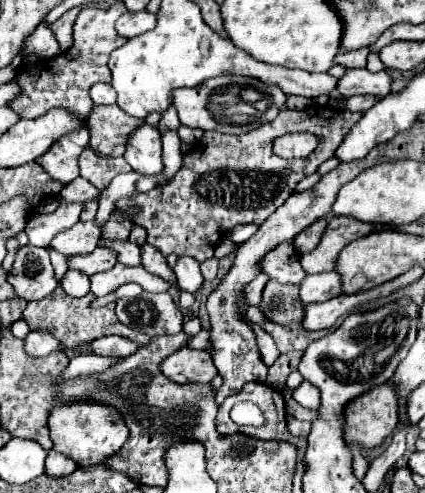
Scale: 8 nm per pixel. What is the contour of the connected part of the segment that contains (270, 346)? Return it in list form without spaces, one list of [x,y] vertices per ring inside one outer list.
[[[249,323],[251,327],[253,327],[253,331],[255,331],[255,335],[257,335],[257,345],[259,347],[259,353],[264,363],[270,367],[279,357],[280,352],[277,349],[275,342],[263,329],[259,329],[257,325],[253,325],[253,323]]]

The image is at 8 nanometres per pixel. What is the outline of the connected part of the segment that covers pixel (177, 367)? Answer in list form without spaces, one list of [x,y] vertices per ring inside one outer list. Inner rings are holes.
[[[189,345],[179,349],[177,353],[169,355],[159,369],[163,371],[163,375],[175,383],[193,383],[193,381],[211,381],[217,371],[215,365],[211,361],[211,355],[207,355],[207,351],[199,351],[199,349],[191,349]]]

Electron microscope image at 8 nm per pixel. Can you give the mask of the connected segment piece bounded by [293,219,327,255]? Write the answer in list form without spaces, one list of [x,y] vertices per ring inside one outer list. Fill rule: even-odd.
[[[319,219],[315,221],[311,227],[307,227],[305,231],[301,231],[297,237],[295,237],[295,249],[305,255],[307,251],[313,251],[317,245],[319,245],[319,239],[323,237],[323,229],[327,227],[327,221],[325,219]]]

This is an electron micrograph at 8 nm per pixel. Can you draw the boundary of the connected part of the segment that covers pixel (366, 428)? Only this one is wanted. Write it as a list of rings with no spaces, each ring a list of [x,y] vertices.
[[[391,383],[373,387],[371,391],[365,391],[361,397],[355,397],[355,399],[351,399],[351,403],[347,403],[347,407],[343,411],[345,441],[357,441],[365,449],[375,449],[395,429],[397,417],[399,417],[399,405],[397,405],[395,387]]]

